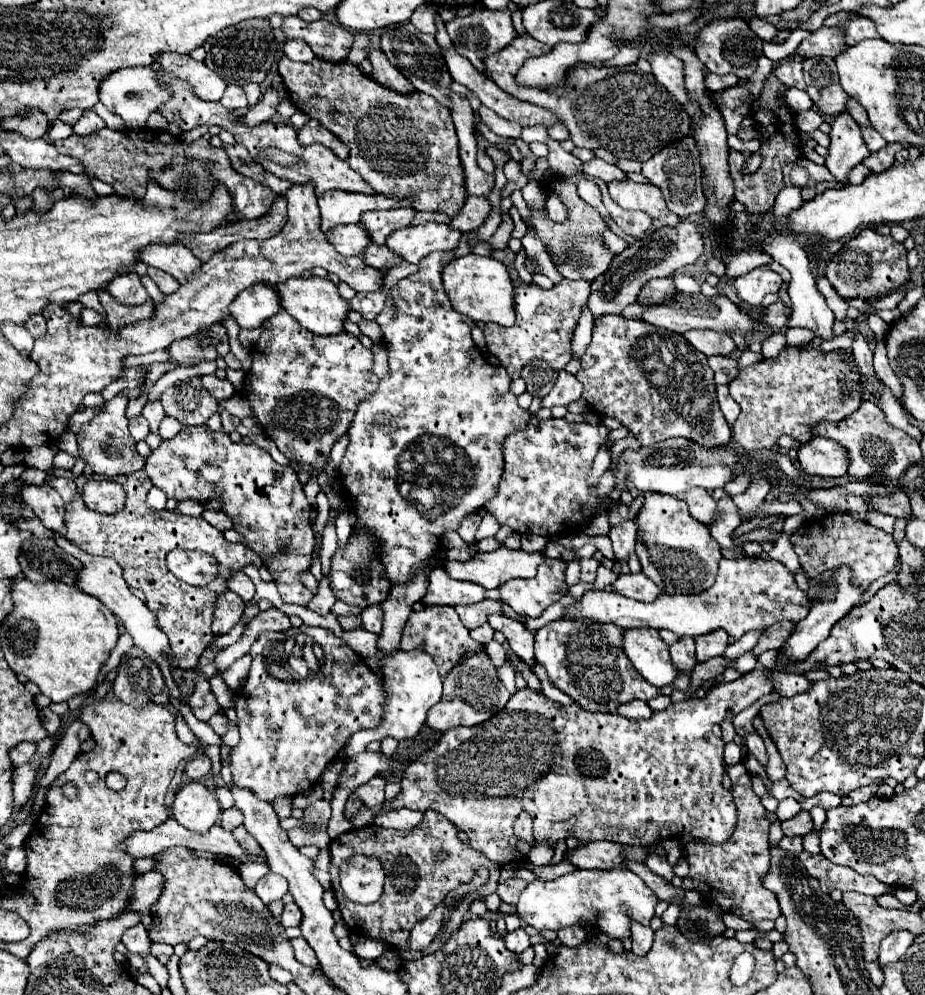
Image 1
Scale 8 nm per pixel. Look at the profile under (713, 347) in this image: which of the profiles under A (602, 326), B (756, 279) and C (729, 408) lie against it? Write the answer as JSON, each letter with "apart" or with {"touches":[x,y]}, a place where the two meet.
{"A":{"touches":[694,346]},"B":"apart","C":"apart"}

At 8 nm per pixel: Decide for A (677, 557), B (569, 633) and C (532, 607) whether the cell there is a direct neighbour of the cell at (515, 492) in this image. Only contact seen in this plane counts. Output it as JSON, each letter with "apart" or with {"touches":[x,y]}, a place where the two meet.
{"A":{"touches":[639,507]},"B":"apart","C":"apart"}

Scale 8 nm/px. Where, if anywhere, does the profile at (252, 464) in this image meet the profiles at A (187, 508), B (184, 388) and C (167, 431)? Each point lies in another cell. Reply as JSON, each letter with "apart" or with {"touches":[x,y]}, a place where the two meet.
{"A":{"touches":[192,500]},"B":{"touches":[194,425]},"C":{"touches":[175,435]}}

